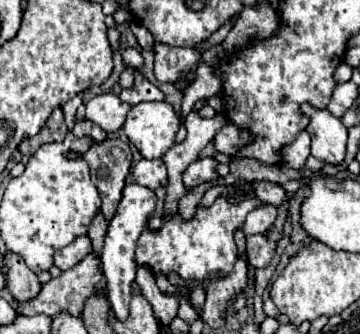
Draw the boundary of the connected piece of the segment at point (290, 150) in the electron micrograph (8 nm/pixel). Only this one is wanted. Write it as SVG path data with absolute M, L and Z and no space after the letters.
M301 131L291 145L287 145L287 147L281 149L281 155L283 155L285 165L287 167L293 167L293 169L303 169L307 157L309 157L309 145L311 145L309 133L307 131Z

